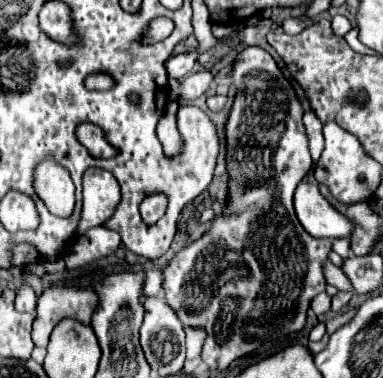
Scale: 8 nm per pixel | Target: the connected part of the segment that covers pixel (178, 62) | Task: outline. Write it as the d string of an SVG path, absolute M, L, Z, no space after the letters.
M185 52L185 54L173 56L173 58L169 60L169 76L171 76L173 80L185 78L185 76L191 72L193 64L197 62L197 56L199 56L197 52Z

